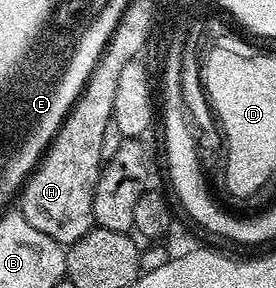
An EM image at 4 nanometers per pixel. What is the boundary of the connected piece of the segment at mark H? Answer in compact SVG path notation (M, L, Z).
M143 24L134 28L136 30L127 35L123 32L115 34L17 198L17 210L25 220L64 248L84 238L95 226L93 196L105 162L101 158L104 127L113 117L113 100L117 100L117 80L121 77L121 70L138 55L135 53L139 50L139 38L145 37L148 29Z

